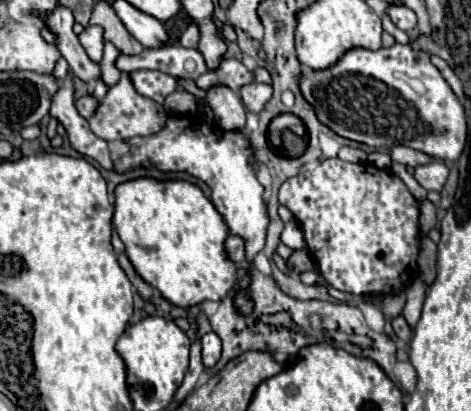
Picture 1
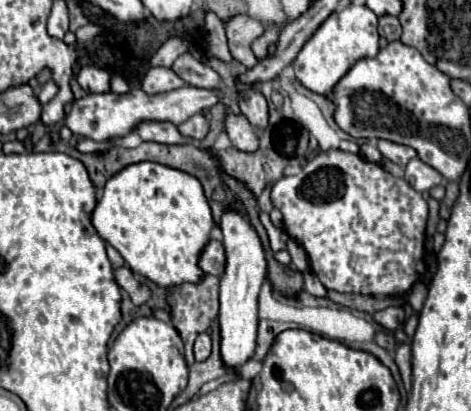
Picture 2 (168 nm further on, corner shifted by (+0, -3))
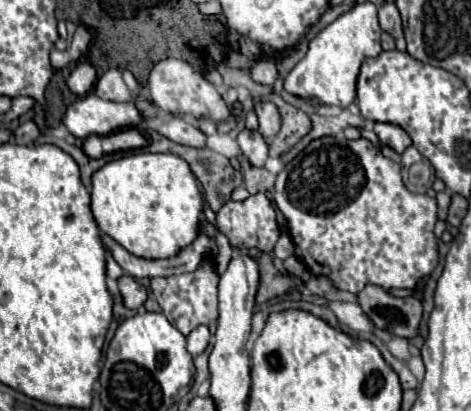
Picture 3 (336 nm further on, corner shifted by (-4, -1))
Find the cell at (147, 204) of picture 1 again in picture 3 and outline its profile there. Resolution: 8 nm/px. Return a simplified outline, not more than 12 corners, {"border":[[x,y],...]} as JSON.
{"border":[[173,153],[91,175],[97,227],[137,257],[199,235],[203,197]]}

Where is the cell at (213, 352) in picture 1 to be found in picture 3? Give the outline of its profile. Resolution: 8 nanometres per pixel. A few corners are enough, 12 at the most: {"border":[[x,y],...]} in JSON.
{"border":[[199,325],[187,335],[187,351],[195,357],[209,345],[209,329]]}

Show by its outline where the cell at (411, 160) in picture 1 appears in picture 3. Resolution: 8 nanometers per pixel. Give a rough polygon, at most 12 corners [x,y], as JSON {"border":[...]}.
{"border":[[375,123],[379,141],[397,153],[411,145],[399,125]]}

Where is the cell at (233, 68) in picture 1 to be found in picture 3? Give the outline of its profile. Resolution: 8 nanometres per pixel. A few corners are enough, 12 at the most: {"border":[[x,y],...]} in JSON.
{"border":[[95,93],[67,107],[63,125],[79,139],[109,135],[141,115],[133,101]]}

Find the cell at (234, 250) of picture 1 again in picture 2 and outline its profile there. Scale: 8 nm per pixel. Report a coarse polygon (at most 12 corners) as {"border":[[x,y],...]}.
{"border":[[211,239],[199,267],[215,277],[225,271],[225,247]]}

